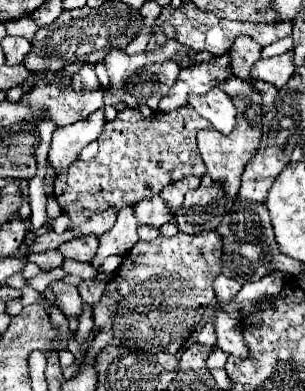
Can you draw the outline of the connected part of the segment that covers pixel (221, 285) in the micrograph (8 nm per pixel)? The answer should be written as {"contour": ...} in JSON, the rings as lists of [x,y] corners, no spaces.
{"contour":[[[222,274],[214,280],[214,292],[220,302],[230,302],[240,292],[240,288],[242,288],[242,284],[238,284],[236,280],[230,280]]]}

